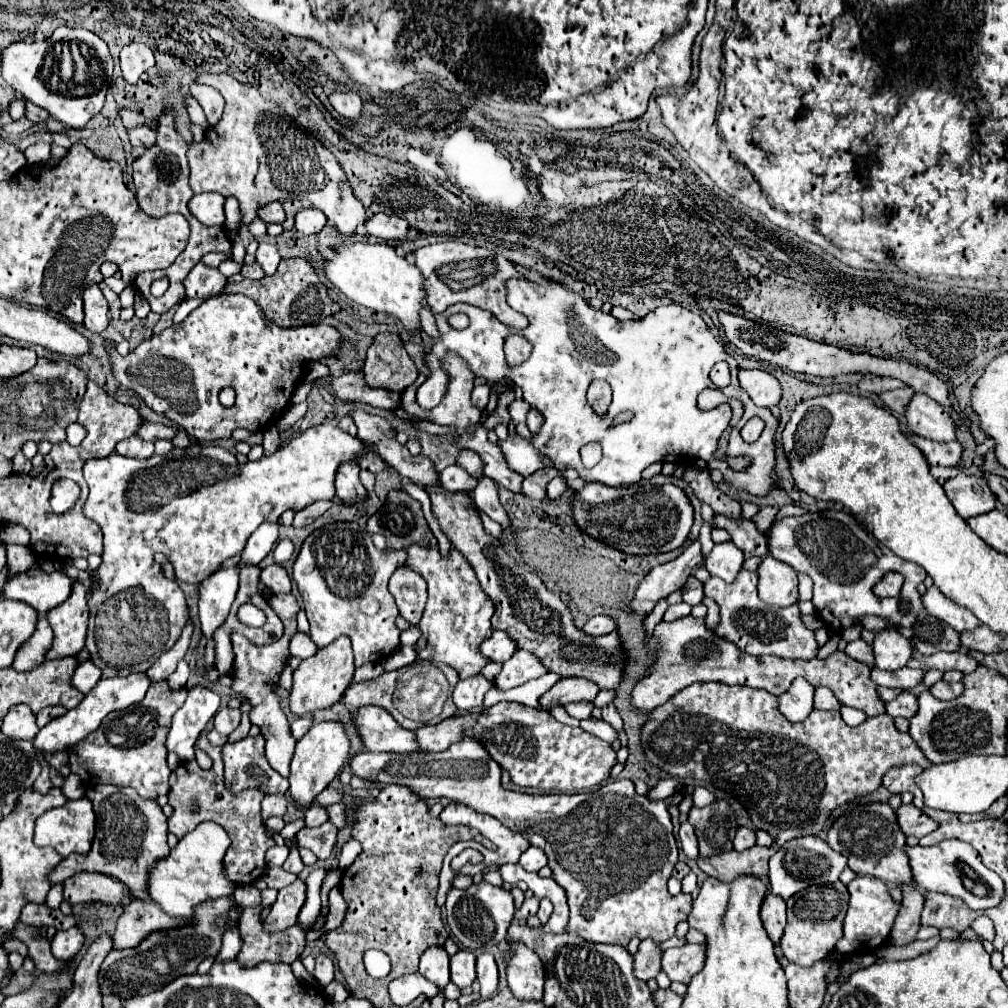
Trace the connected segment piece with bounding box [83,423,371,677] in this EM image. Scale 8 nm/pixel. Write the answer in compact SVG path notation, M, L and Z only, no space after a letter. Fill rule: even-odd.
M323 423L293 437L273 455L261 457L259 461L249 461L247 465L239 465L235 461L235 455L221 447L197 445L197 443L191 443L191 447L187 449L173 449L165 457L153 455L145 461L121 457L117 453L105 459L89 459L83 467L83 477L89 485L85 515L97 521L105 535L101 573L99 567L93 571L91 575L93 587L89 593L91 615L89 615L85 647L89 651L89 659L93 661L93 665L103 671L103 677L125 677L129 673L147 671L179 639L189 619L189 607L185 605L185 595L179 589L179 585L163 575L161 565L153 563L155 553L169 555L179 581L201 583L211 573L215 573L227 559L239 555L249 535L261 523L277 523L285 509L299 511L319 499L333 501L335 499L333 483L337 467L341 467L341 463L357 465L359 457L367 453L371 453L371 447L367 443L361 443L361 439L341 431L333 423ZM181 485L197 485L199 489L195 489L189 495L181 495L177 491L181 489ZM265 497L271 503L271 511L267 507L267 513L265 513ZM181 511L193 511L193 515L185 515L185 521L181 521Z

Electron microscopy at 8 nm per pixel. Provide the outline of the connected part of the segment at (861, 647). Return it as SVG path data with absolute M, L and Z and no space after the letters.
M857 639L857 641L849 643L849 645L845 647L845 653L847 653L849 657L853 657L853 659L865 663L865 665L869 665L869 667L875 667L873 651L871 651L871 647L869 647L863 639Z

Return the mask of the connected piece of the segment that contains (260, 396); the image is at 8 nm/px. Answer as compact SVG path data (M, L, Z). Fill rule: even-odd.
M217 295L203 301L195 311L189 313L183 323L173 325L159 335L153 335L151 339L145 339L127 357L121 357L115 347L107 349L111 351L115 379L123 387L135 391L141 399L145 399L145 403L155 413L163 413L165 417L181 425L189 433L189 437L215 441L231 437L235 429L247 429L255 433L275 425L275 421L279 421L287 411L287 405L291 403L291 397L295 393L295 385L299 385L305 375L305 363L333 357L333 351L339 345L341 333L333 325L315 323L279 329L277 325L265 325L259 305L255 305L249 297L245 299L245 295ZM223 387L231 387L237 393L235 405L229 409L219 403L219 391Z

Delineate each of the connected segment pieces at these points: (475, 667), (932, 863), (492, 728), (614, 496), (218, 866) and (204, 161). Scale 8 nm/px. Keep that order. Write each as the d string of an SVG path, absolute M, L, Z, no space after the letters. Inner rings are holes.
M419 545L407 547L407 559L403 565L417 571L425 579L429 591L429 599L423 617L419 621L421 637L415 645L419 659L427 663L433 661L445 663L453 667L461 679L477 675L483 669L483 665L489 663L489 659L485 659L479 653L479 645L493 633L491 629L493 603L489 595L483 593L479 579L473 573L473 567L457 549L451 549L451 553L443 557L439 553L439 547L419 547Z
M949 839L933 847L915 845L915 847L907 847L905 851L909 855L909 865L911 865L911 871L919 889L939 891L939 893L959 897L971 909L997 907L1005 899L1005 887L1003 887L1001 877L995 875L991 869L987 869L981 863L981 857L977 855L977 851L967 843Z
M501 701L485 709L471 737L481 739L489 755L509 771L513 783L533 787L541 793L577 793L601 785L617 763L609 743L583 731L559 723L549 711L533 709L521 703Z
M587 483L575 495L573 519L583 531L619 551L649 555L673 551L687 541L693 527L693 505L685 491L675 485L653 487L639 483L629 487L607 487L601 483Z
M201 823L183 839L179 839L177 847L169 851L165 859L157 859L153 867L149 867L149 897L155 905L159 905L167 915L173 917L191 917L193 905L199 905L207 899L217 899L233 893L231 881L223 875L223 855L229 847L229 837L223 827L217 823Z
M207 73L201 75L197 83L215 87L225 99L225 111L221 121L205 131L201 143L189 145L189 187L193 193L217 191L225 197L235 197L239 201L241 225L255 221L259 217L257 211L265 203L279 199L301 199L311 203L323 211L329 221L335 221L339 233L345 237L353 237L355 229L369 219L365 207L353 197L345 173L331 151L327 151L311 131L285 115L275 101L261 97L255 87L227 73ZM259 135L265 135L265 147Z

